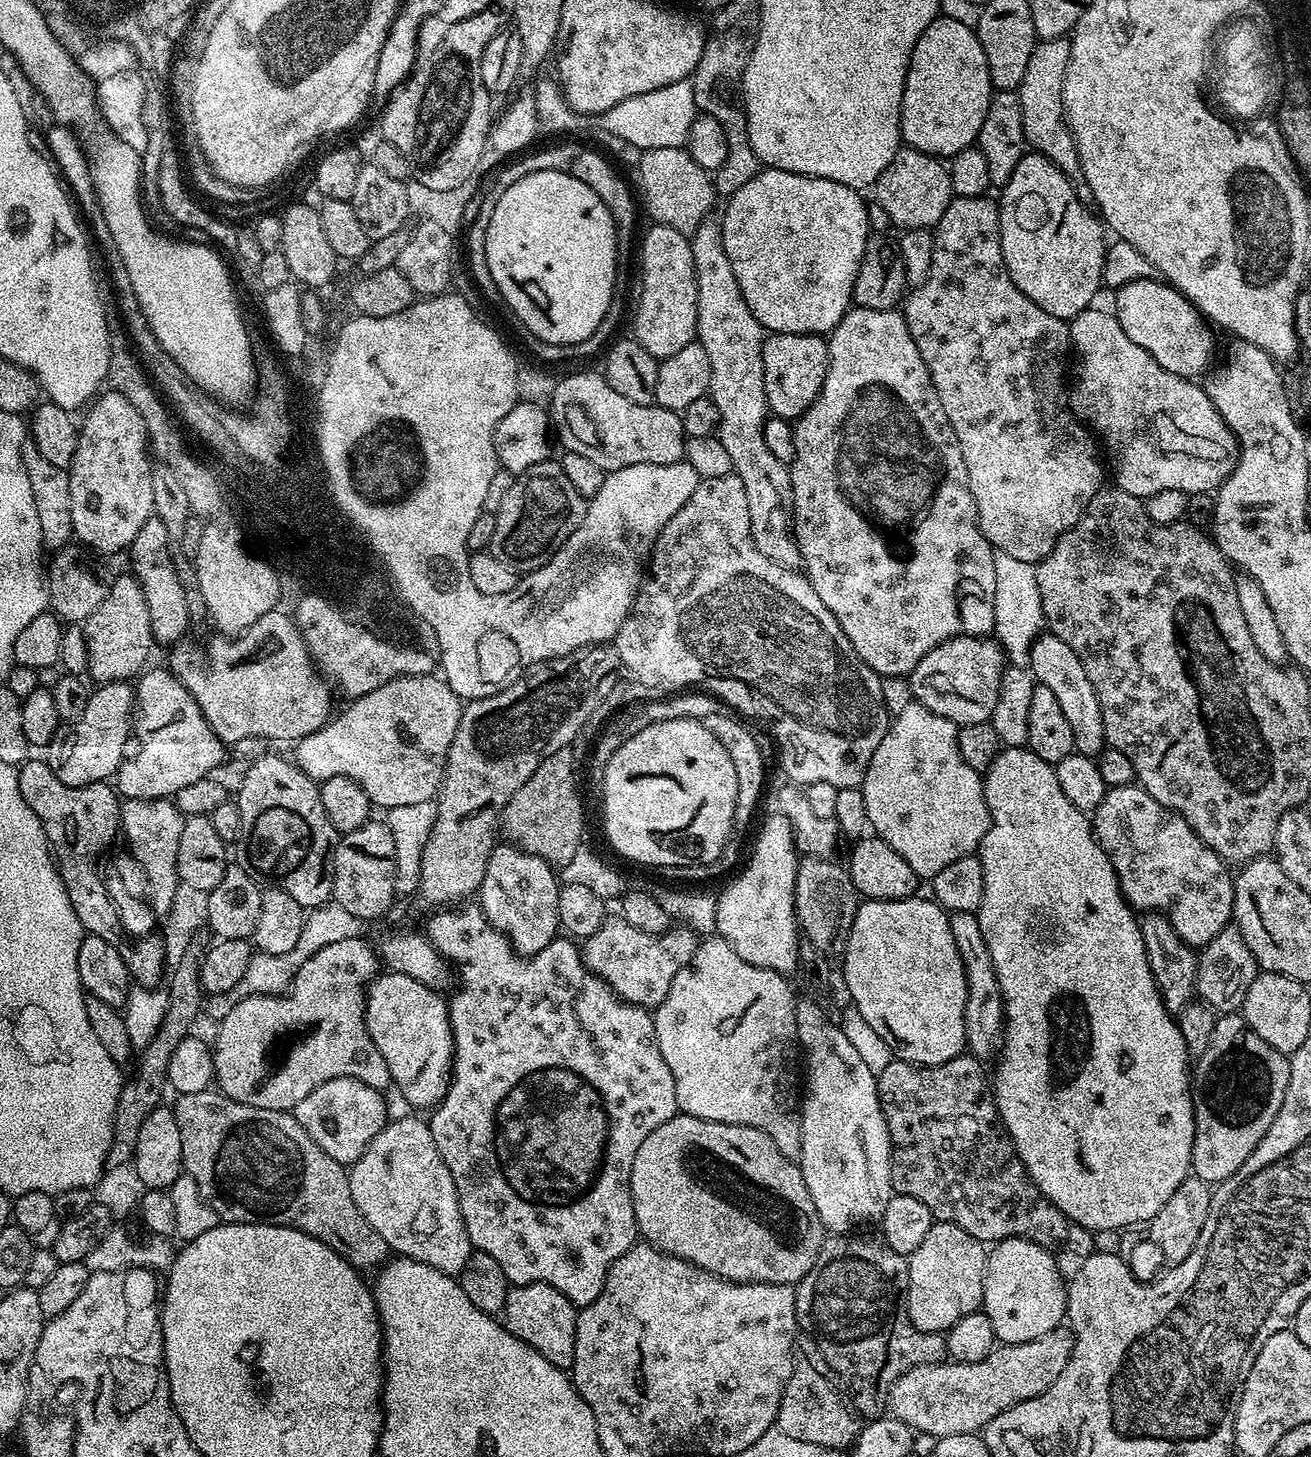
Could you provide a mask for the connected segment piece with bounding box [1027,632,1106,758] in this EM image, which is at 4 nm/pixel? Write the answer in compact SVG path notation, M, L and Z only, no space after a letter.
M1049 632L1041 633L1027 651L1027 663L1035 679L1042 686L1047 686L1056 697L1065 717L1070 721L1070 730L1074 734L1076 751L1084 756L1096 758L1106 747L1104 727L1102 726L1102 706L1098 694L1086 674L1086 666L1066 646L1066 642Z

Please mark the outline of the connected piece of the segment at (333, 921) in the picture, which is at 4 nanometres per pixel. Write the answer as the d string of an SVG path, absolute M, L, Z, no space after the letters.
M329 902L323 908L313 908L304 917L302 934L298 934L298 942L294 942L294 950L281 956L271 956L265 952L253 955L250 966L246 966L246 974L242 974L242 982L234 989L237 997L245 996L279 996L292 987L292 979L296 971L322 946L330 946L330 942L342 942L342 938L357 939L361 935L362 921L354 914L342 910L340 905Z

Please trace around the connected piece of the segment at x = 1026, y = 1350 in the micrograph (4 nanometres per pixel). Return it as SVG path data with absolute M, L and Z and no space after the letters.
M1061 1326L1042 1334L1042 1338L1034 1338L1021 1344L1001 1343L993 1348L992 1353L982 1362L958 1364L945 1362L943 1364L923 1364L906 1370L893 1382L886 1392L886 1404L891 1415L906 1422L916 1432L925 1432L937 1438L953 1436L954 1434L976 1434L985 1428L989 1422L1002 1410L1010 1410L1018 1402L1026 1402L1038 1394L1042 1394L1066 1370L1066 1362L1074 1350L1076 1337L1071 1327Z

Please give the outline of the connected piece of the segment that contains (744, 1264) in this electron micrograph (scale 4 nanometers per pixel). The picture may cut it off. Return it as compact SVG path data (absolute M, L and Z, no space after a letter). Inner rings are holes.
M677 1114L672 1116L658 1130L654 1130L638 1146L638 1154L634 1154L634 1166L630 1170L630 1194L634 1202L634 1218L639 1235L652 1247L665 1252L667 1256L677 1256L710 1274L720 1277L721 1280L733 1280L735 1284L790 1284L797 1285L800 1279L814 1266L818 1258L818 1250L826 1239L826 1229L820 1221L818 1210L815 1209L814 1200L807 1190L799 1163L793 1162L774 1146L772 1139L762 1130L754 1126L742 1126L741 1124L727 1124L726 1122L714 1122Z

